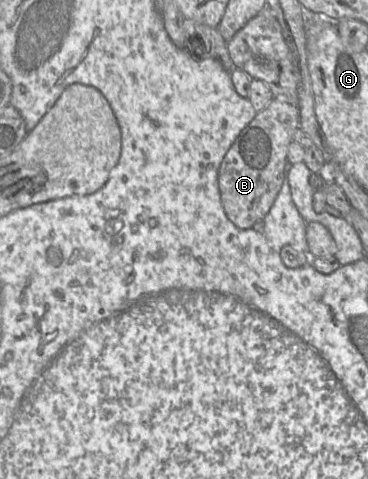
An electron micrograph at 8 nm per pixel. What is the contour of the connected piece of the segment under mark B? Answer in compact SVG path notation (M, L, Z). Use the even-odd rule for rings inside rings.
M274 97L265 109L256 113L225 154L218 187L224 212L236 227L251 228L269 212L283 184L288 146L298 127L298 106Z

